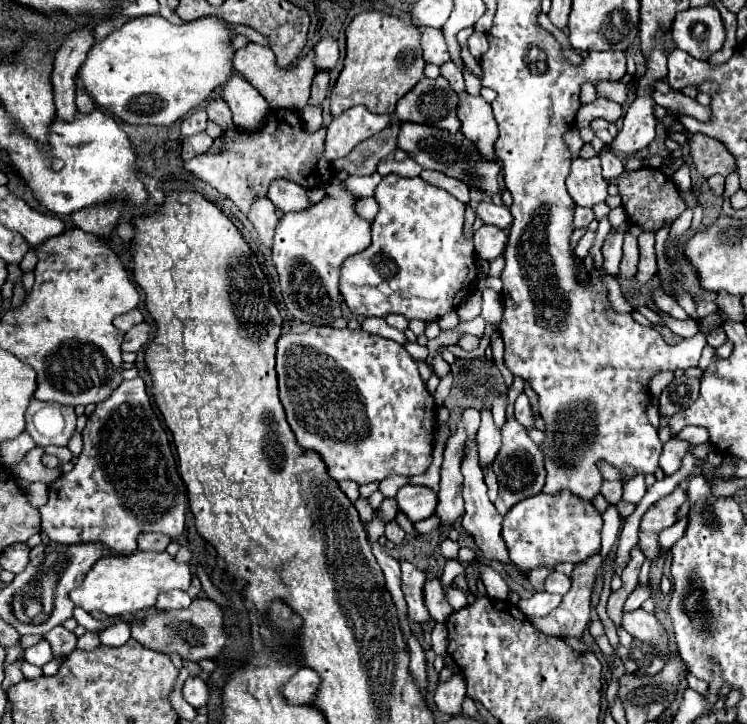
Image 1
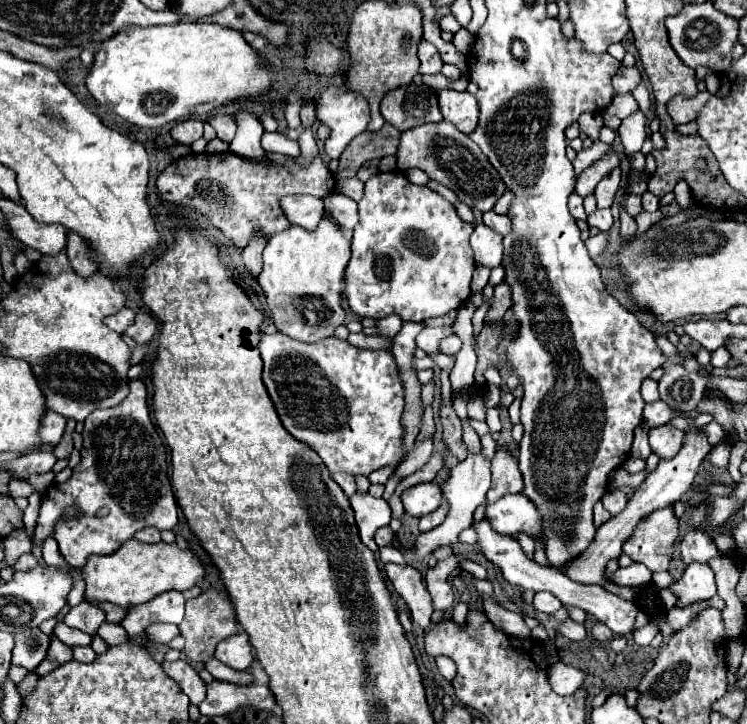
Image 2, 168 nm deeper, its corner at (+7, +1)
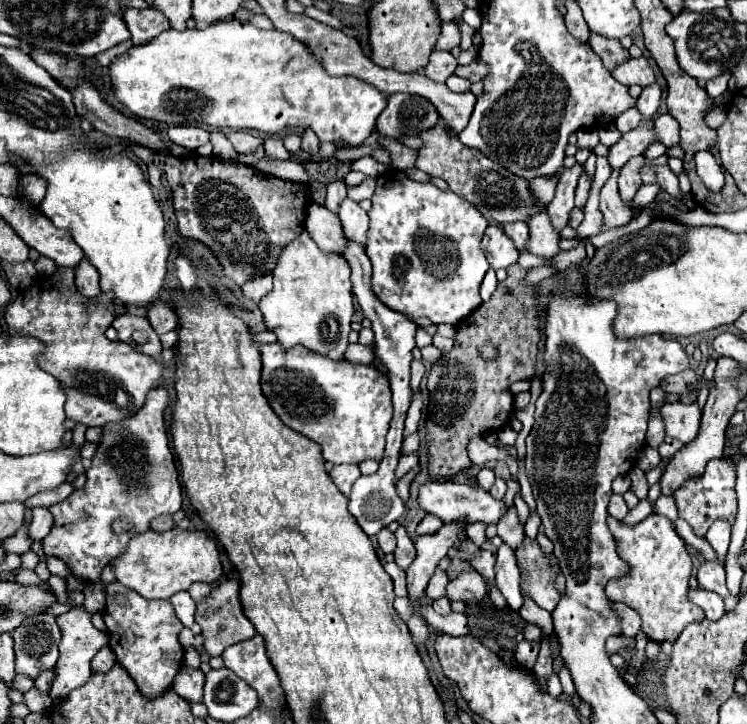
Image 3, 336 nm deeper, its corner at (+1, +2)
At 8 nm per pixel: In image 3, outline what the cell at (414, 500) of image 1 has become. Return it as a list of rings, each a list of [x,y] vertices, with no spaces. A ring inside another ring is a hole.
[[[425,482],[419,488],[419,506],[433,516],[439,516],[443,522],[453,522],[453,520],[465,520],[467,522],[485,522],[485,524],[497,524],[505,512],[509,510],[509,506],[503,500],[495,500],[491,498],[489,492],[485,492],[483,488],[471,488],[465,484],[457,484],[457,482]]]

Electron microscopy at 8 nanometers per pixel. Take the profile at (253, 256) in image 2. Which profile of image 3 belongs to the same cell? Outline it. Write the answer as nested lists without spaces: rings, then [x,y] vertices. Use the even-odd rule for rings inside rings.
[[[261,274],[259,278],[251,278],[247,280],[241,288],[243,288],[243,294],[249,296],[253,302],[259,302],[261,296],[265,296],[273,286],[273,276],[271,274]]]

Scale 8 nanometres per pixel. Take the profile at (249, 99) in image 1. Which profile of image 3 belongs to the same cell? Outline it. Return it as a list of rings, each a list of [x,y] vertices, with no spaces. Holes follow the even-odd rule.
[[[263,156],[261,160],[257,160],[255,164],[263,174],[271,174],[289,182],[309,182],[303,164],[301,162],[293,162],[293,160],[273,160],[271,156]]]

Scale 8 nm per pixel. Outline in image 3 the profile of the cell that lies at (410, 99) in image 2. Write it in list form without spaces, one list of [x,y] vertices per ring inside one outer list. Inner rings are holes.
[[[391,94],[387,108],[377,118],[377,132],[397,140],[401,136],[417,136],[437,122],[439,112],[429,100],[415,94]]]

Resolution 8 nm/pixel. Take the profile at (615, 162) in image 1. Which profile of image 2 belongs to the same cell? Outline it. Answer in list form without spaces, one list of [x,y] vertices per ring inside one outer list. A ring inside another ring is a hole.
[[[621,169],[611,171],[609,175],[605,175],[605,179],[601,179],[601,183],[595,189],[595,197],[597,197],[597,207],[611,207],[615,203],[617,191],[619,191],[619,183],[621,183]]]

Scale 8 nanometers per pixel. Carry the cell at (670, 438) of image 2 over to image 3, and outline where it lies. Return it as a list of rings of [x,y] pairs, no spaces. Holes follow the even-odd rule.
[[[671,402],[661,408],[661,418],[665,424],[665,434],[669,438],[681,440],[687,444],[691,438],[695,438],[701,422],[701,410],[699,406],[693,404],[683,404],[683,402]]]

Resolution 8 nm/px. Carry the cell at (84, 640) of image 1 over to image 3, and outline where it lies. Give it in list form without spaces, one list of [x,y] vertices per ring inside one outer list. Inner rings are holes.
[[[105,646],[103,650],[99,650],[93,660],[91,660],[91,668],[95,672],[107,672],[111,666],[115,664],[115,654],[109,650],[109,646]]]

